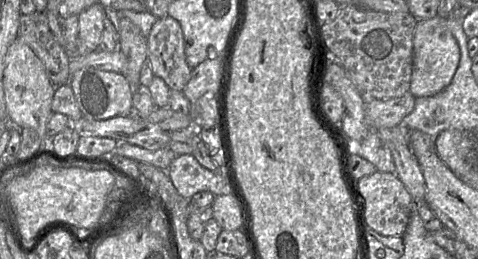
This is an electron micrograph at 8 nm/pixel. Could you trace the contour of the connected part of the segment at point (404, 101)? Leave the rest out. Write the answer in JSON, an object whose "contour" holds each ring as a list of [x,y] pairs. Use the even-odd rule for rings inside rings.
{"contour":[[[407,92],[391,99],[365,100],[365,113],[372,129],[397,127],[410,114],[416,97]]]}

